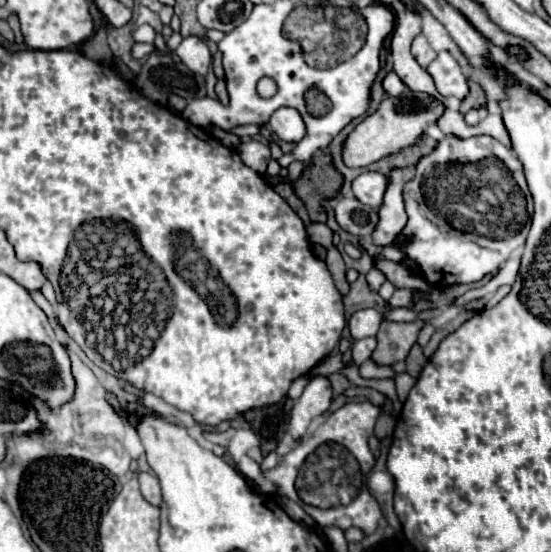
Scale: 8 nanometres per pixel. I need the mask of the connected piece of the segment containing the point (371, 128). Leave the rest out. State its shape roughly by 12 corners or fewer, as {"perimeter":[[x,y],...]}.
{"perimeter":[[406,89],[348,137],[344,163],[368,167],[418,139],[444,105]]}

